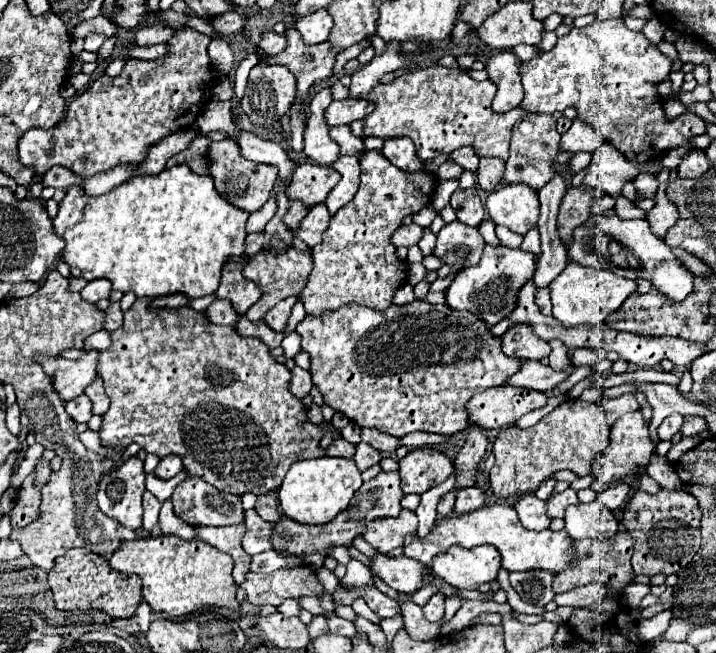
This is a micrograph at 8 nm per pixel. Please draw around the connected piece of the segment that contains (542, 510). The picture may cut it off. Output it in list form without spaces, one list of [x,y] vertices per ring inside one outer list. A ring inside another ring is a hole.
[[[534,494],[522,496],[514,508],[516,508],[524,528],[546,530],[550,526],[550,518],[546,516],[546,504],[542,500],[538,500]]]

